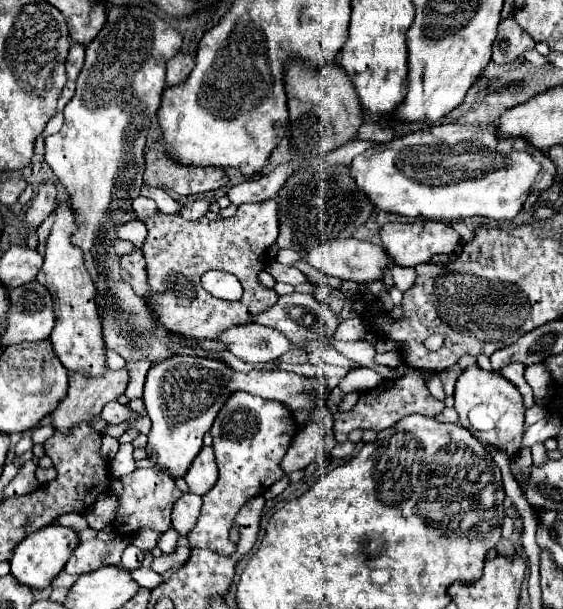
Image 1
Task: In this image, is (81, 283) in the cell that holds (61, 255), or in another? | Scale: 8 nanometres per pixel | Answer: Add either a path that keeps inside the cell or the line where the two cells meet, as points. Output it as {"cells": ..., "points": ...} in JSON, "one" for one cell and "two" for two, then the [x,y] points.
{"cells":"one","points":[[73,282]]}

